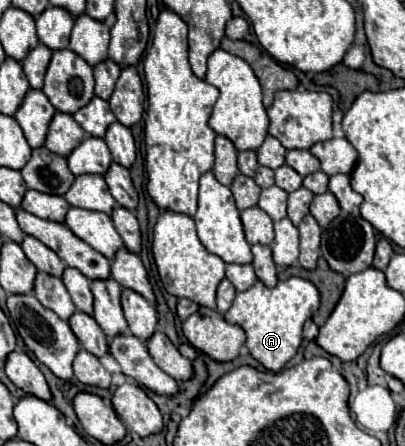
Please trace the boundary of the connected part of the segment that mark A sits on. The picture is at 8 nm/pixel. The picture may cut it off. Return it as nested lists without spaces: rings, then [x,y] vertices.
[[[292,276],[290,280],[278,282],[274,288],[266,288],[256,282],[252,288],[238,292],[232,308],[224,314],[224,320],[240,326],[246,332],[246,348],[266,370],[278,372],[296,354],[302,342],[304,322],[318,310],[320,298],[312,282]]]

